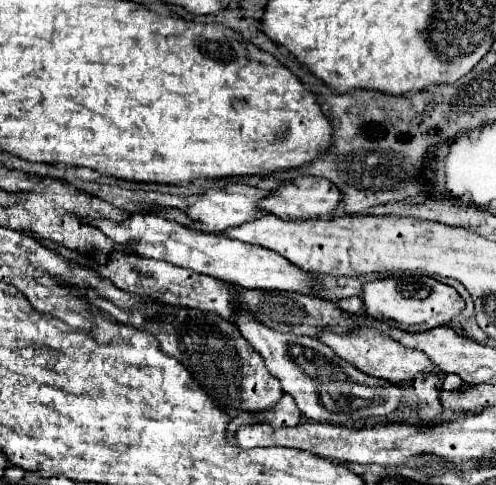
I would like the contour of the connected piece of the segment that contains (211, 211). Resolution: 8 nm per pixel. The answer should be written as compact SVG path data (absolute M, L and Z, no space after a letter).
M232 183L224 189L210 189L204 195L200 195L188 209L186 213L194 219L200 221L200 225L194 229L200 229L204 233L220 233L228 227L240 227L244 223L250 223L256 219L256 215L260 213L260 201L264 201L264 197L270 197L272 191L264 191L258 187L250 187L246 183Z

